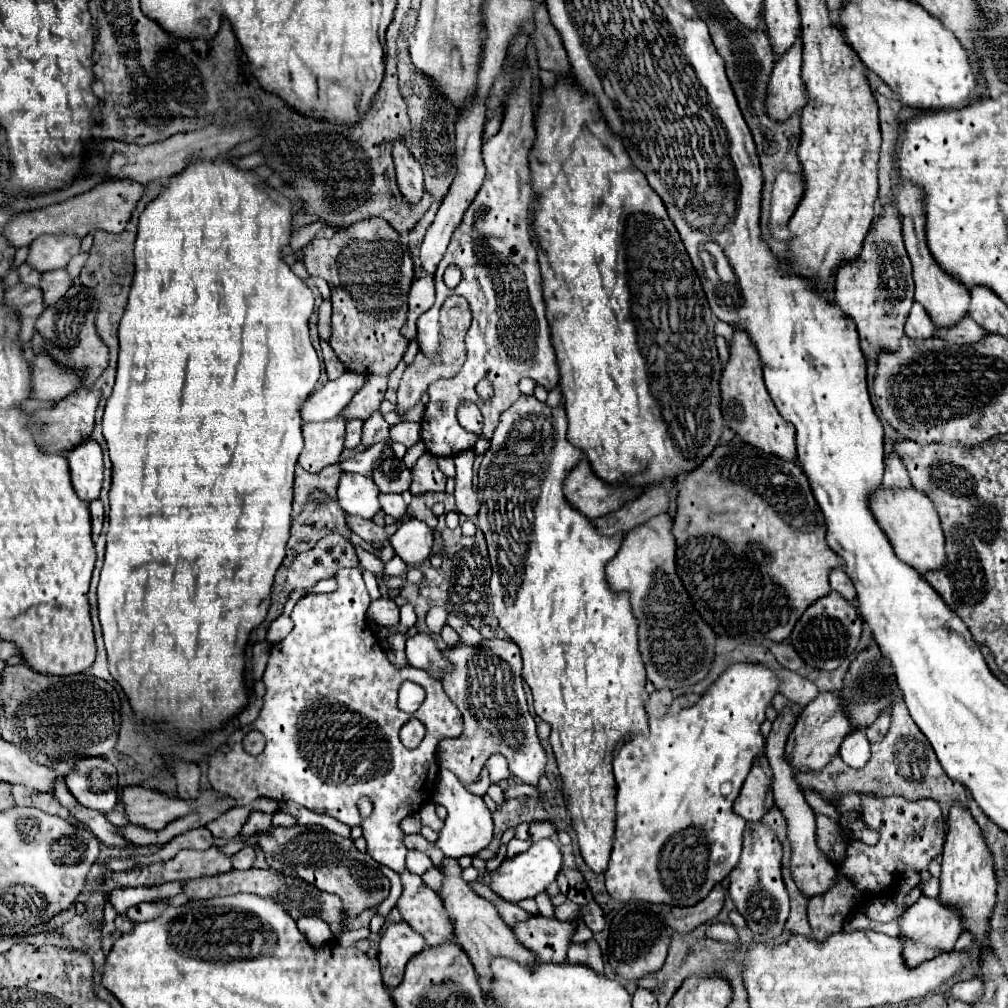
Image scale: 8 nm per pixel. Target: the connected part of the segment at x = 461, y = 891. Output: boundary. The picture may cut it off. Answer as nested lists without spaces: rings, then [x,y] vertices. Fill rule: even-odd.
[[[446,858],[442,872],[446,874],[446,882],[440,890],[440,896],[444,900],[444,906],[448,910],[448,916],[454,924],[454,932],[456,932],[456,942],[460,944],[462,950],[466,950],[468,958],[472,960],[472,966],[480,978],[480,988],[484,992],[484,996],[490,996],[490,960],[504,956],[510,960],[518,960],[520,964],[534,964],[536,956],[534,952],[530,952],[528,948],[524,948],[518,938],[514,936],[514,930],[506,926],[506,922],[498,916],[498,912],[492,908],[492,904],[484,898],[480,898],[478,894],[474,894],[470,890],[470,886],[460,878],[462,868],[458,866],[456,860]]]

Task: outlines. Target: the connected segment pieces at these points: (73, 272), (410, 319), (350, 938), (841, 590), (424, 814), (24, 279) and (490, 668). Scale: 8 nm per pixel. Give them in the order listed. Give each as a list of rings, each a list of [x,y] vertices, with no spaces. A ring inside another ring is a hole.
[[[88,252],[78,254],[78,256],[74,256],[74,258],[70,260],[70,264],[68,264],[68,268],[66,268],[66,270],[70,272],[70,280],[72,280],[72,284],[76,284],[76,282],[78,282],[78,276],[80,276],[80,270],[82,270],[82,266],[84,266],[86,258],[88,258]]]
[[[424,274],[422,278],[414,280],[412,288],[410,288],[406,328],[402,328],[402,336],[406,336],[406,340],[416,338],[416,320],[432,304],[434,304],[434,278],[430,274]]]
[[[359,929],[359,930],[346,930],[336,942],[338,944],[342,944],[342,946],[352,946],[356,940],[362,940],[362,938],[368,938],[368,930],[366,929]]]
[[[836,568],[836,570],[830,572],[830,586],[832,586],[832,590],[836,590],[838,594],[842,594],[850,602],[856,598],[854,584],[848,580],[848,576],[846,576],[846,572],[842,568]]]
[[[433,802],[422,806],[419,810],[419,816],[424,826],[428,826],[436,832],[440,832],[444,821],[441,820],[436,814],[436,805]]]
[[[22,264],[20,268],[18,268],[18,276],[20,276],[20,282],[22,284],[30,284],[30,286],[36,286],[38,282],[40,282],[40,272],[36,272],[34,268],[30,268],[28,264]]]
[[[490,638],[478,646],[458,642],[448,646],[446,660],[454,664],[454,672],[442,676],[444,692],[460,710],[464,720],[462,736],[456,740],[444,738],[438,742],[438,762],[454,772],[464,784],[478,780],[482,766],[492,754],[502,754],[508,760],[510,772],[526,784],[538,784],[546,766],[546,752],[536,736],[534,718],[528,712],[522,688],[522,658],[520,648],[512,640]]]

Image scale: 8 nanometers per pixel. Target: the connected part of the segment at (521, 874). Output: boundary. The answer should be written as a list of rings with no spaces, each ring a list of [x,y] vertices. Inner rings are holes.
[[[544,838],[536,844],[532,844],[526,852],[516,854],[510,860],[504,860],[500,864],[500,868],[490,876],[490,886],[492,890],[506,902],[520,902],[526,898],[534,898],[536,894],[544,892],[548,888],[548,884],[552,884],[556,880],[556,874],[562,868],[562,854],[558,850],[558,844],[552,842],[550,838]]]

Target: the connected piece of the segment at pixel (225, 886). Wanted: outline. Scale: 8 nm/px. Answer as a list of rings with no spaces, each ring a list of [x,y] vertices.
[[[250,868],[250,870],[244,870],[244,872],[232,870],[232,872],[226,872],[226,874],[220,874],[220,876],[204,876],[204,878],[196,878],[196,880],[188,880],[186,890],[184,890],[184,894],[190,900],[230,896],[230,894],[240,894],[240,892],[252,892],[252,894],[258,894],[258,896],[264,896],[264,898],[274,898],[278,904],[282,904],[290,912],[290,916],[294,920],[298,920],[300,916],[318,916],[330,926],[334,938],[338,938],[344,930],[344,912],[342,912],[342,902],[338,900],[338,896],[322,892],[322,890],[314,888],[312,884],[306,884],[304,880],[284,876],[282,872],[276,872],[276,870]]]

